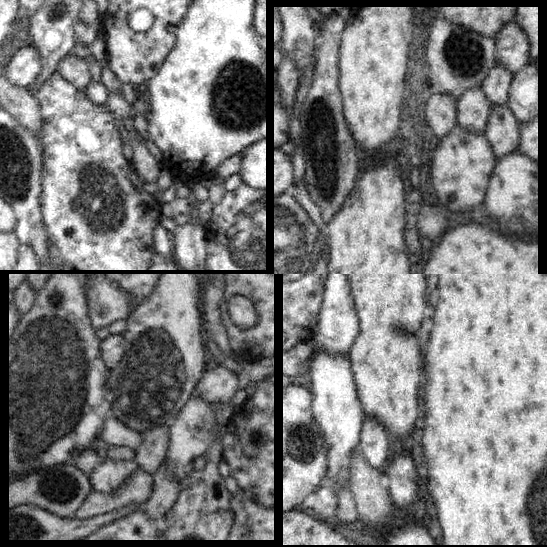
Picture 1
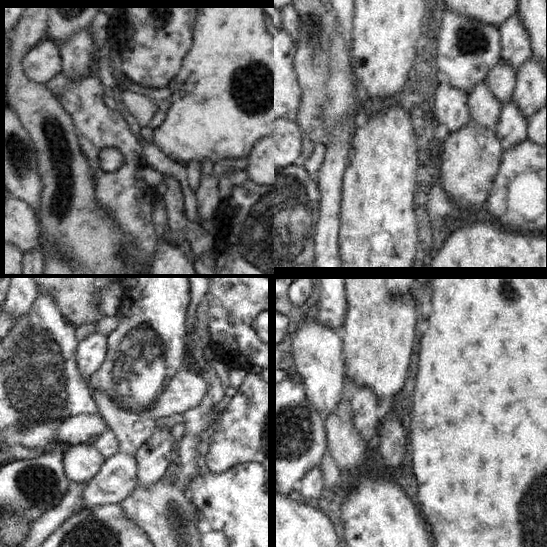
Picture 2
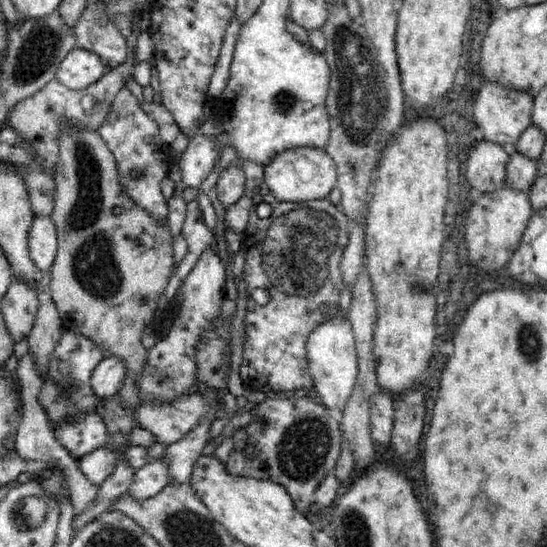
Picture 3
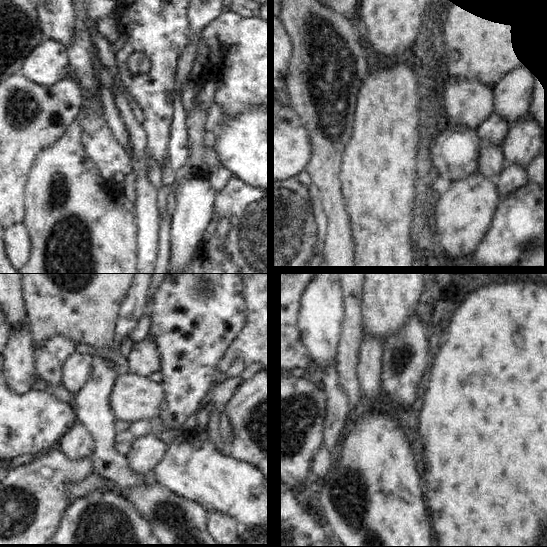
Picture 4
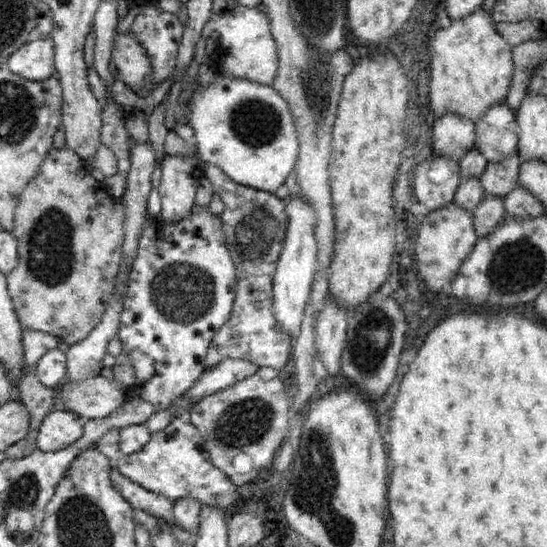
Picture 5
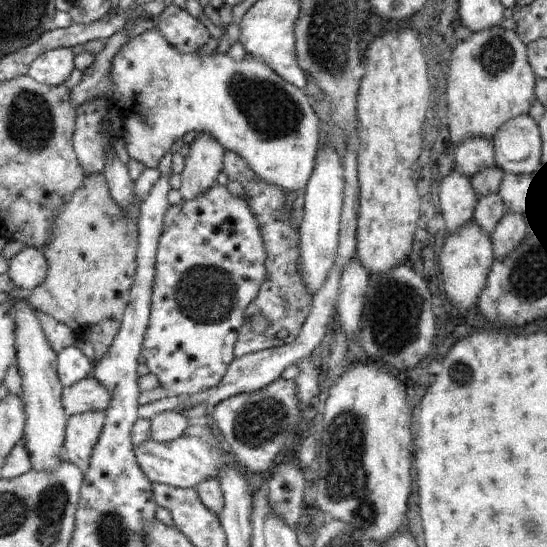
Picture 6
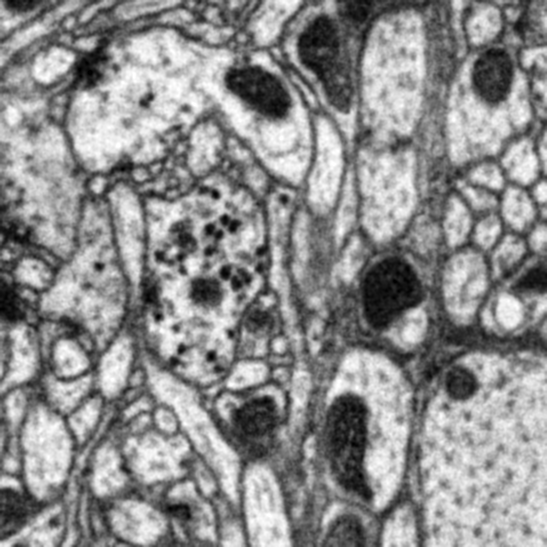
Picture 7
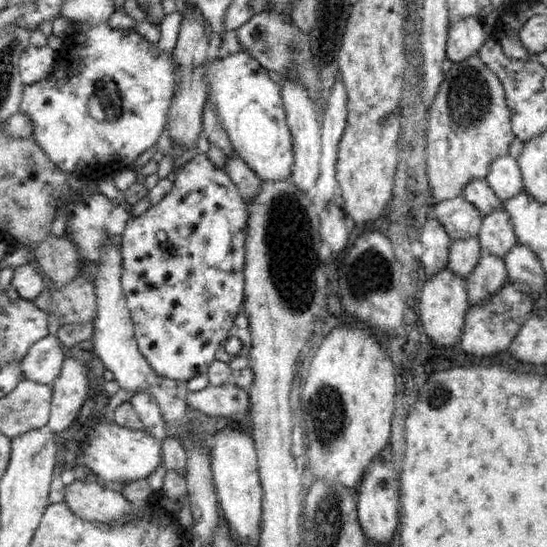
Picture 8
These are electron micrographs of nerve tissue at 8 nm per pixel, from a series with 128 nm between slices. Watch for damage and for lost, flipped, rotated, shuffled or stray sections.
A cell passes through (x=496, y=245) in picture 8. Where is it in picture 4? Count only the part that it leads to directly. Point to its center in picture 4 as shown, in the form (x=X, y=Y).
(x=523, y=143)

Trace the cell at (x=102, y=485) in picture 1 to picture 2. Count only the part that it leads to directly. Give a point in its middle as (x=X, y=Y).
(x=81, y=463)

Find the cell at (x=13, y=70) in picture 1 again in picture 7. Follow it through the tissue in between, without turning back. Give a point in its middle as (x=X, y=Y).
(x=50, y=66)

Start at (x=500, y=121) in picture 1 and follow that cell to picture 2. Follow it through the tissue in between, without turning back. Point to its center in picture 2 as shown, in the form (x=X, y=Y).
(x=512, y=130)

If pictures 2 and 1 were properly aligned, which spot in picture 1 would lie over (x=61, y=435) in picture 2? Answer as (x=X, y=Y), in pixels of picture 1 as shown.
(x=80, y=437)

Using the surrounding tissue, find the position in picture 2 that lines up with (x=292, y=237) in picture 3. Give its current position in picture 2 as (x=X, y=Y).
(x=271, y=218)

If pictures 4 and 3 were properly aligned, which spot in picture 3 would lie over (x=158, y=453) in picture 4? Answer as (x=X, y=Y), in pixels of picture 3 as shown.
(x=177, y=465)

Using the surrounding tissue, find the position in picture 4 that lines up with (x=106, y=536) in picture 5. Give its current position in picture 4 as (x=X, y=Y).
(x=128, y=536)

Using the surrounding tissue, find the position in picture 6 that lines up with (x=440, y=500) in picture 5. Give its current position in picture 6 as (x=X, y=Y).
(x=469, y=496)

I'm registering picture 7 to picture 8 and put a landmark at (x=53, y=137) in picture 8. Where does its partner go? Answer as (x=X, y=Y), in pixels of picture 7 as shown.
(x=73, y=134)

